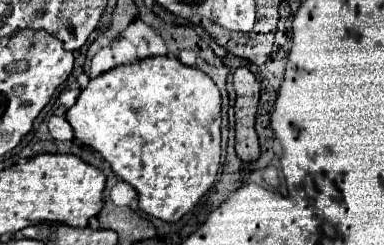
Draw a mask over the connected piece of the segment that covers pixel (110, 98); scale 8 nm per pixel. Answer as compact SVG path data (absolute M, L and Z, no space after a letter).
M163 55L163 57L147 57L143 61L135 61L135 63L129 63L129 65L121 65L121 67L113 67L111 71L91 79L87 83L87 87L81 91L77 103L67 109L67 115L65 119L69 121L69 125L73 127L75 131L75 137L89 145L91 149L99 151L101 157L105 161L111 163L111 169L117 177L121 177L125 183L129 183L131 187L137 189L137 201L139 201L139 207L147 213L147 215L153 215L157 219L163 219L163 221L169 221L169 223L175 223L179 221L183 215L187 215L197 203L199 199L215 185L215 179L217 179L217 173L219 173L219 167L221 167L221 95L219 95L219 89L217 85L213 83L213 79L203 73L201 69L197 67L187 67L183 65L179 59L175 57L169 57L169 55Z

